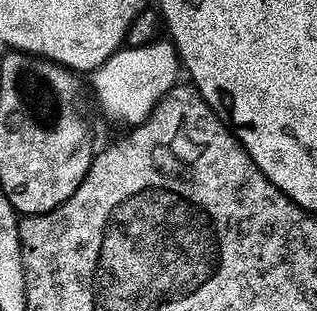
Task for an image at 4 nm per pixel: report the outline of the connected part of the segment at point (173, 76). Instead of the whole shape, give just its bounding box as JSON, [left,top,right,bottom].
[89,40,181,126]

